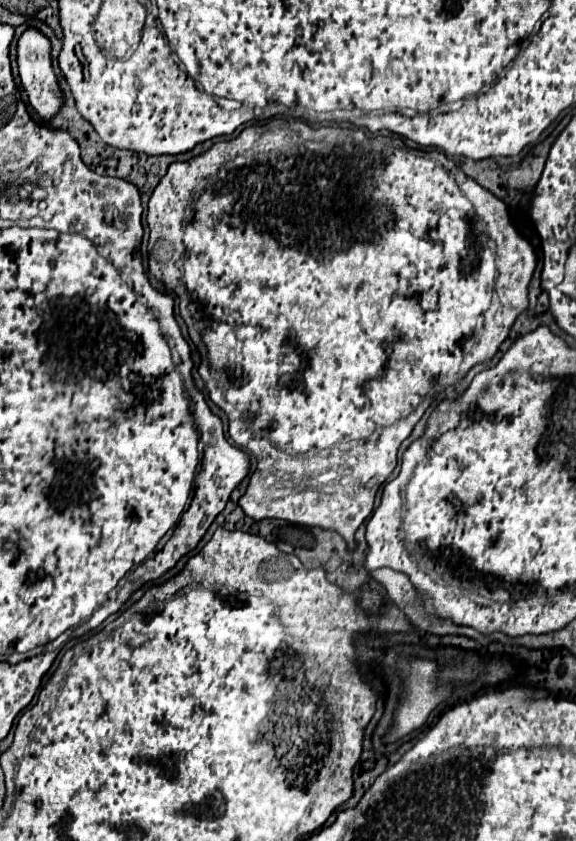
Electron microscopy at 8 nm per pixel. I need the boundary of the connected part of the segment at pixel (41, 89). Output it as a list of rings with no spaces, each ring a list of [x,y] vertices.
[[[30,25],[20,35],[18,47],[16,47],[16,63],[18,63],[18,73],[20,73],[22,87],[28,95],[30,105],[38,113],[38,117],[44,119],[44,121],[56,117],[60,113],[62,105],[64,105],[64,93],[60,89],[60,83],[58,83],[58,77],[56,77],[54,65],[52,65],[52,43],[40,29]]]

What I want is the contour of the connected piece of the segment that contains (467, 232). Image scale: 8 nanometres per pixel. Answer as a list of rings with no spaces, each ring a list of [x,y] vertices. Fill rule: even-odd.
[[[272,118],[266,125],[246,127],[236,139],[220,141],[212,145],[208,151],[192,157],[190,161],[172,163],[150,197],[146,221],[150,227],[148,271],[160,283],[164,283],[167,290],[175,292],[175,289],[178,289],[178,283],[184,285],[188,293],[194,297],[194,301],[208,315],[202,341],[208,347],[208,361],[212,371],[210,379],[206,381],[210,399],[226,413],[230,421],[230,437],[234,437],[238,445],[246,445],[246,449],[258,459],[258,465],[250,477],[248,489],[238,501],[240,507],[248,517],[256,521],[266,517],[276,517],[298,525],[334,529],[346,539],[352,539],[354,531],[372,513],[378,487],[390,477],[390,473],[396,467],[398,447],[402,445],[404,439],[412,435],[414,425],[422,419],[424,411],[432,405],[432,401],[446,387],[462,381],[474,365],[488,363],[494,357],[500,343],[506,339],[510,327],[514,325],[516,317],[528,307],[528,283],[536,267],[534,249],[514,229],[506,205],[488,189],[480,187],[474,179],[466,177],[450,159],[444,157],[444,153],[412,149],[412,147],[406,147],[402,139],[392,139],[382,135],[368,139],[360,129],[331,126],[314,128],[305,121],[286,121],[280,118]],[[194,187],[196,187],[196,193],[194,193],[196,201],[186,209],[190,191]],[[362,201],[368,203],[370,207],[376,207],[374,219],[370,219],[370,225],[362,225],[362,215],[360,215]],[[268,441],[272,441],[276,449],[284,449],[284,455],[276,455],[276,453],[272,455],[272,445],[268,449]]]

